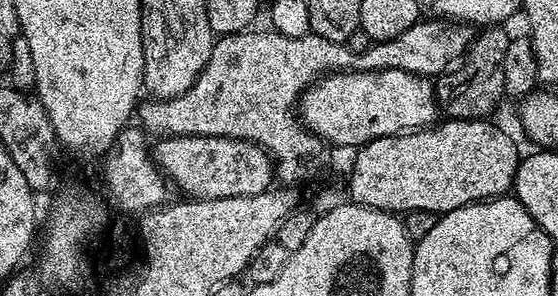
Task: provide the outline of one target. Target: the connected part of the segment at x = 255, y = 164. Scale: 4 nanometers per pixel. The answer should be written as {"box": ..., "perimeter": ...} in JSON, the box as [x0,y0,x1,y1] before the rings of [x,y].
{"box":[151,136,275,199],"perimeter":[[[166,136],[151,152],[158,169],[189,199],[231,199],[243,195],[259,195],[275,181],[275,162],[268,151],[253,141],[230,137]]]}

